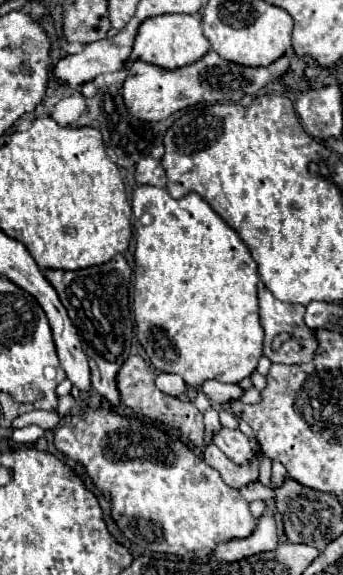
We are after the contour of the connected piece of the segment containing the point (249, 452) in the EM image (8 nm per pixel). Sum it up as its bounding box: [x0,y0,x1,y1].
[213,429,255,465]

